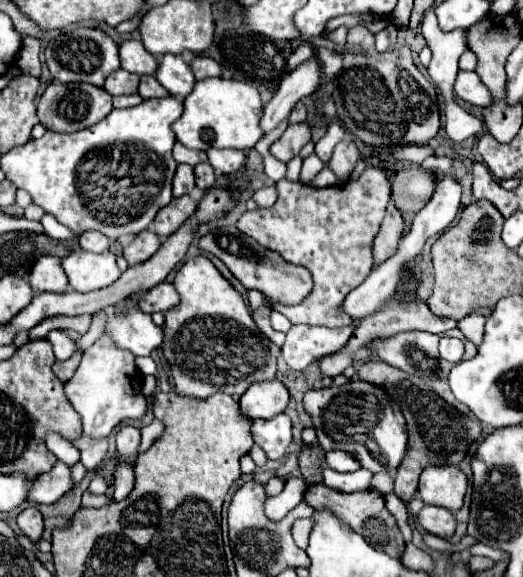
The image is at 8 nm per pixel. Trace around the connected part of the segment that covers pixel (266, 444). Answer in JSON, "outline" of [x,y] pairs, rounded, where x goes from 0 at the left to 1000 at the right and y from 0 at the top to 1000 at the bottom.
{"outline":[[[535,716],[524,726],[486,726],[482,761],[505,778],[512,795],[539,795],[558,768],[554,723],[547,716]]]}

